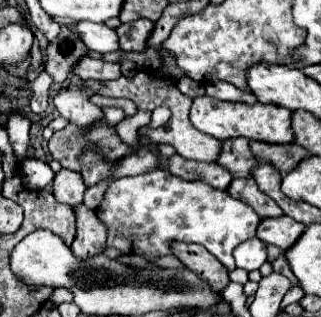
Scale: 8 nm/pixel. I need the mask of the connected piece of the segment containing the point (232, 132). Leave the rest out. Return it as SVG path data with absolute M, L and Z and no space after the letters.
M196 97L190 109L190 121L198 131L212 135L218 141L246 137L254 141L284 145L284 143L292 143L296 137L292 131L292 113L278 105L264 105L264 103L246 105L246 103L226 103L212 97Z

